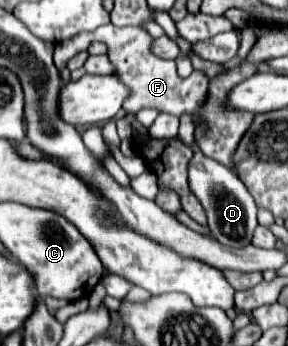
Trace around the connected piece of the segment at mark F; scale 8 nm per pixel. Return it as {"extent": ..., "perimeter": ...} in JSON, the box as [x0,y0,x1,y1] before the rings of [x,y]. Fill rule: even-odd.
{"extent":[55,23,208,129],"perimeter":[[[109,23],[109,25],[103,25],[95,31],[91,31],[91,33],[79,33],[79,37],[73,37],[71,41],[61,41],[55,45],[57,69],[63,69],[65,63],[73,55],[87,49],[93,41],[103,41],[107,47],[111,47],[109,59],[117,67],[115,75],[123,77],[123,81],[127,81],[127,85],[131,85],[131,97],[127,99],[127,105],[123,105],[125,113],[137,113],[141,109],[157,109],[159,113],[169,113],[179,119],[187,113],[195,127],[207,129],[207,123],[201,117],[199,109],[207,101],[208,77],[201,71],[195,70],[188,78],[179,77],[175,61],[163,61],[149,53],[149,45],[153,39],[143,27],[115,27]]]}

